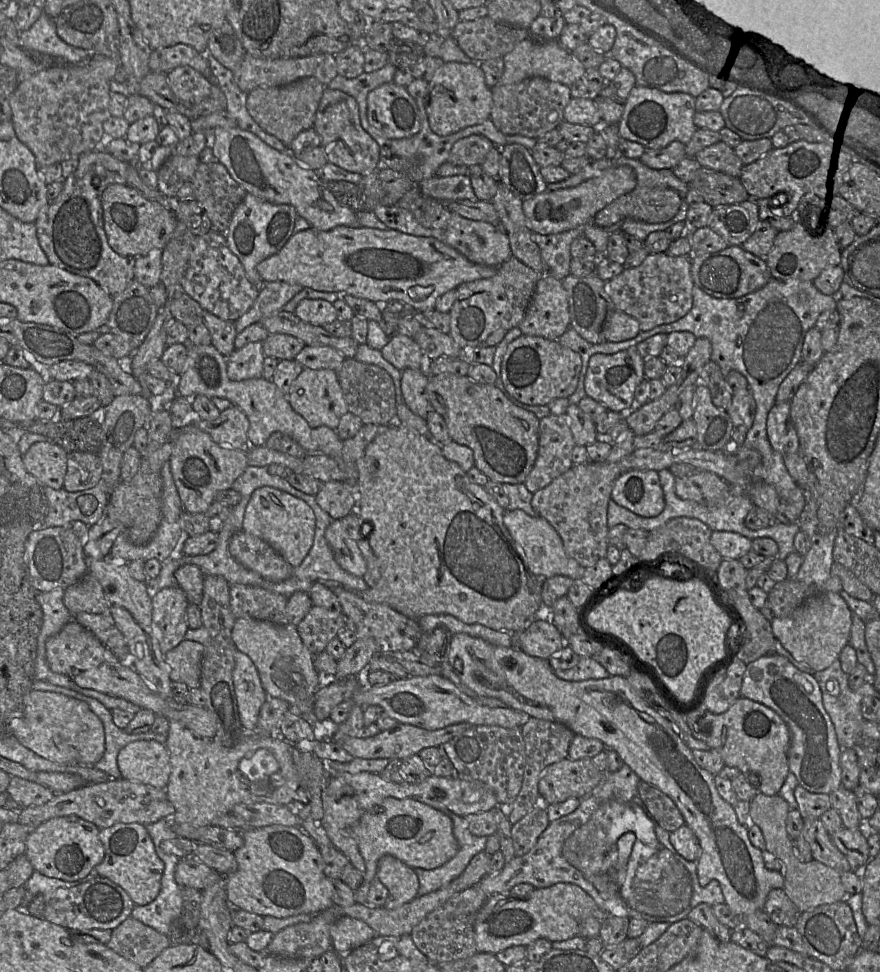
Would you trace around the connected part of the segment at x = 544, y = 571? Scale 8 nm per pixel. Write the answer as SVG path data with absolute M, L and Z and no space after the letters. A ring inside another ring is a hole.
M515 509L504 512L503 522L516 543L523 564L532 574L544 579L555 575L567 576L572 580L582 577L584 568L567 555L561 537L547 520Z

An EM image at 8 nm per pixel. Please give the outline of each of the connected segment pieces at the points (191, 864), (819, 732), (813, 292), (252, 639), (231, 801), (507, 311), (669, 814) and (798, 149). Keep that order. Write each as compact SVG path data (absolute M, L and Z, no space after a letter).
M193 855L181 858L175 870L175 880L179 886L191 887L200 891L215 880L222 879L221 876Z
M779 654L764 655L758 658L757 660L747 664L746 671L744 673L743 680L742 680L742 685L740 688L740 697L748 698L750 700L761 703L771 708L786 723L790 731L790 746L787 753L789 771L795 775L795 777L797 778L798 784L800 786L810 791L811 793L820 793L820 794L828 794L828 795L834 792L835 790L837 790L838 788L842 787L841 767L840 767L840 756L841 756L842 748L838 742L834 725L823 706L822 694L821 694L819 685L812 675L800 671L787 658Z
M771 278L766 285L755 292L735 299L718 299L703 292L694 285L693 305L681 319L641 332L633 339L622 342L604 342L592 344L582 338L573 328L566 330L558 342L581 356L582 368L575 392L567 399L569 404L579 404L587 396L584 379L588 362L592 355L615 354L635 347L647 338L679 331L691 332L697 338L706 338L711 342L711 360L725 372L736 370L748 380L749 389L756 402L756 415L753 425L748 429L741 447L755 449L760 453L761 462L754 469L754 480L762 480L772 485L782 500L790 500L798 487L789 474L784 455L774 450L768 439L767 419L770 410L776 404L778 389L784 379L802 361L802 346L809 329L815 326L819 315L826 310L837 309L837 296L821 293L812 281L780 281Z
M238 618L231 636L237 650L254 662L268 697L288 702L291 711L319 728L321 722L315 717L313 705L314 696L321 687L320 674L314 666L314 656L302 642L297 628L291 624L277 625L269 621Z
M169 721L166 748L169 753L171 773L165 787L169 801L175 808L171 818L173 824L188 823L193 826L212 825L212 821L221 815L231 814L238 803L266 802L274 805L288 806L293 801L308 803L293 762L293 747L281 737L261 736L250 733L237 746L227 748L214 742L213 739L196 737L178 721Z
M511 256L497 267L494 276L479 279L459 285L456 289L456 301L452 305L450 315L450 337L457 343L463 352L469 352L479 347L493 332L498 330L510 330L518 327L523 320L530 303L538 280L542 277L532 268Z
M640 779L638 794L647 812L661 828L673 832L685 824L673 800L657 787Z
M797 140L785 147L773 148L755 162L744 165L739 179L750 199L770 200L775 215L789 217L797 216L805 195L814 187L826 184L832 172L833 156L824 144Z

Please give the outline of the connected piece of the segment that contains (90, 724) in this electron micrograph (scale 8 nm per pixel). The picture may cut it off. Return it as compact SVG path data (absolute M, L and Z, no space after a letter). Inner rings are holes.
M29 690L23 698L22 717L10 721L8 733L39 756L59 764L94 766L105 751L103 724L89 705L50 691Z

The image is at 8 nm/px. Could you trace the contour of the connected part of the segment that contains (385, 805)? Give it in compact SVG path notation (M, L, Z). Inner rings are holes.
M386 798L372 808L362 811L354 833L366 865L363 882L354 892L355 902L358 904L366 903L382 856L392 855L413 869L431 870L447 863L459 851L451 818L443 811L411 798Z

